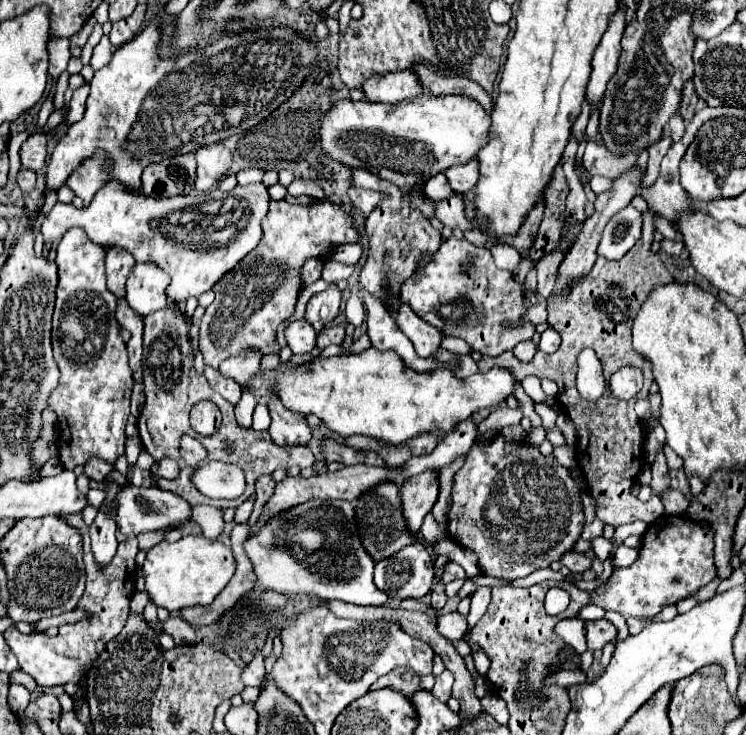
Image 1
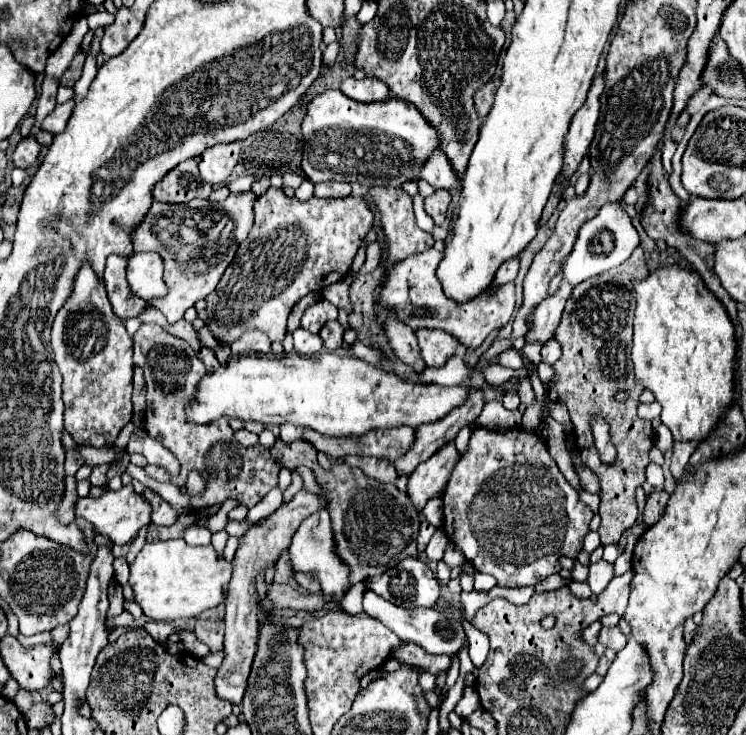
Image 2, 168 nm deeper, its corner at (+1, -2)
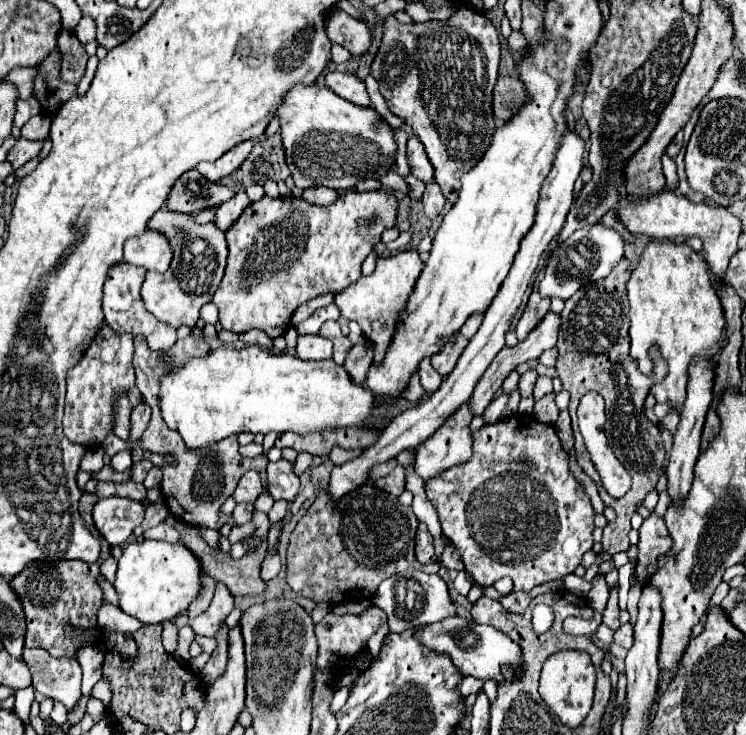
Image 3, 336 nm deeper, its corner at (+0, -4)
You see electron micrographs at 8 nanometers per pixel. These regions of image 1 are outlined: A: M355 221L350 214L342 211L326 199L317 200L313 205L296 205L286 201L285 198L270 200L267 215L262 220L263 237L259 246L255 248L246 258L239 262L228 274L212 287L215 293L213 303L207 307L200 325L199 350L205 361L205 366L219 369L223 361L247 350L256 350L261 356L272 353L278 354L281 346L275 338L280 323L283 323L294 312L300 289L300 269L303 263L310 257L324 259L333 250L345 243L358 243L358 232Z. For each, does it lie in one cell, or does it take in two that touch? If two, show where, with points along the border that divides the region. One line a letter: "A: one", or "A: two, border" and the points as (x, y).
A: one

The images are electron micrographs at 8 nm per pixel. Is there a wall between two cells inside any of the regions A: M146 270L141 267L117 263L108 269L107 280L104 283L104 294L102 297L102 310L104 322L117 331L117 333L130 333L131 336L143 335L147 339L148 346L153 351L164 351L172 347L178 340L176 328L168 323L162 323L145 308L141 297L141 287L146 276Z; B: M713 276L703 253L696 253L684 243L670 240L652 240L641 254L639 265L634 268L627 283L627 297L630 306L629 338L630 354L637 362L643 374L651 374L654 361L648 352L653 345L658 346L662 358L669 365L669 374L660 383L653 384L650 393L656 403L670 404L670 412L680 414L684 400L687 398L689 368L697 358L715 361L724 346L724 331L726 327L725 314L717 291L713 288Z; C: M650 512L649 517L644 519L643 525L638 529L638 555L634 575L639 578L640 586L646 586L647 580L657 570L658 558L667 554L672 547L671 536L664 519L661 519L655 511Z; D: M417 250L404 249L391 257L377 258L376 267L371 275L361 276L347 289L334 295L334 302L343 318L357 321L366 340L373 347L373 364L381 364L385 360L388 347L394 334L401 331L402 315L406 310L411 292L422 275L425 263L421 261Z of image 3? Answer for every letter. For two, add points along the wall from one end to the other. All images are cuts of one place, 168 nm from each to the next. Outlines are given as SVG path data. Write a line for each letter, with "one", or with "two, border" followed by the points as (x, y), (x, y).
A: one
B: one
C: one
D: one

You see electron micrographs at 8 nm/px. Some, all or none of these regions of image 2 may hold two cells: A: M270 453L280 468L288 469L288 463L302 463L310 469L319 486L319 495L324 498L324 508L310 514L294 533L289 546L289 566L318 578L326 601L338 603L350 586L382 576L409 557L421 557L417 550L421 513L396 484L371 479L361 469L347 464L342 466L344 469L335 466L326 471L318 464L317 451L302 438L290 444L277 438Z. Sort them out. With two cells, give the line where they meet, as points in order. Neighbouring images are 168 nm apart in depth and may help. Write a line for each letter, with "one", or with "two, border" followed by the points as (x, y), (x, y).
A: two, border (324, 507), (329, 514), (333, 550), (349, 571), (349, 586)

